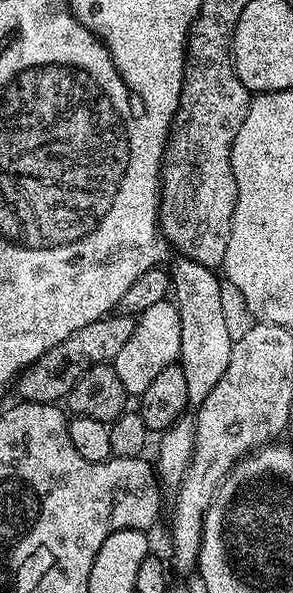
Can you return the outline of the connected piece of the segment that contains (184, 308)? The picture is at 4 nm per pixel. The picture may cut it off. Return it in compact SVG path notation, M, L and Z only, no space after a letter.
M180 254L170 261L169 273L173 300L180 316L178 361L186 379L189 403L200 406L203 398L207 398L207 394L211 394L216 383L223 378L233 349L233 342L226 329L223 306L221 306L222 281L214 269Z

